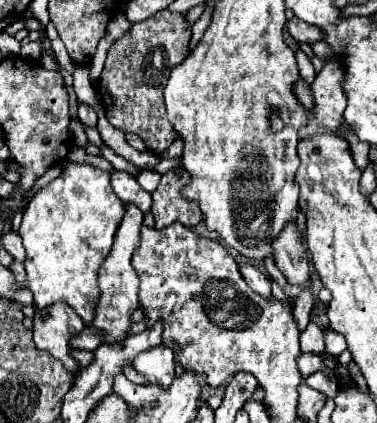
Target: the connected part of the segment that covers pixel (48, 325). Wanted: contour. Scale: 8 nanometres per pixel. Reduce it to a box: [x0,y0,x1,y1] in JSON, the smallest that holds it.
[33,303,85,373]

